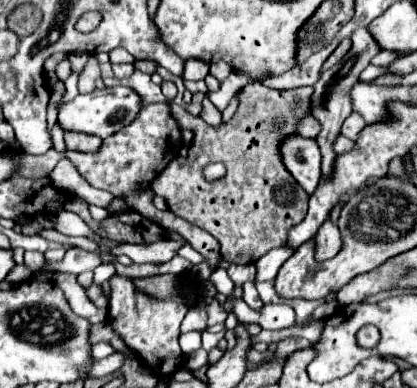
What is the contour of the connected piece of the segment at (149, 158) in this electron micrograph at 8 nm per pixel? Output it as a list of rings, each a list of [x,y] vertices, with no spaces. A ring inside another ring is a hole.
[[[148,104],[142,106],[142,112],[138,112],[138,120],[130,122],[126,128],[122,128],[122,132],[116,132],[114,136],[106,138],[102,142],[102,148],[96,154],[82,154],[82,152],[66,152],[66,156],[74,162],[74,166],[78,168],[78,172],[94,186],[100,190],[106,190],[114,196],[122,196],[128,206],[136,212],[140,212],[142,216],[150,218],[150,220],[158,220],[166,230],[176,230],[180,232],[192,248],[196,248],[202,256],[210,258],[212,266],[218,266],[218,242],[214,236],[206,234],[204,230],[192,226],[190,222],[174,216],[170,210],[160,212],[152,206],[152,190],[146,190],[142,194],[136,194],[136,188],[144,186],[148,188],[150,182],[166,168],[166,164],[178,156],[178,150],[182,146],[182,136],[180,136],[180,128],[176,124],[176,120],[170,116],[170,108],[168,104]]]

